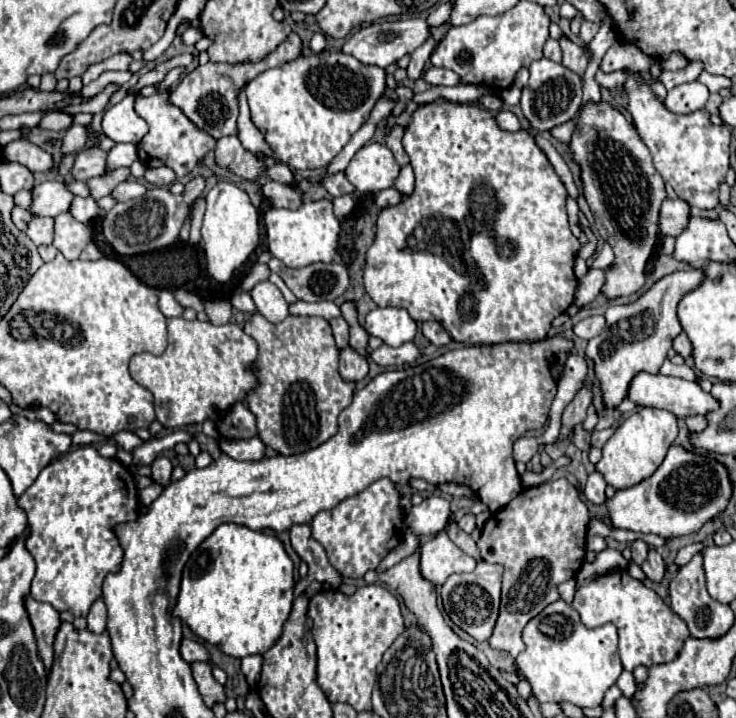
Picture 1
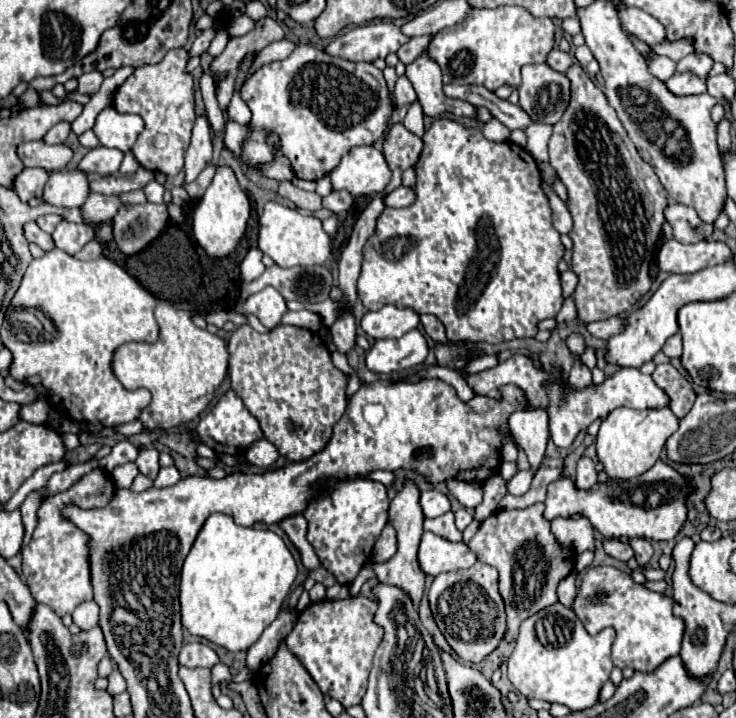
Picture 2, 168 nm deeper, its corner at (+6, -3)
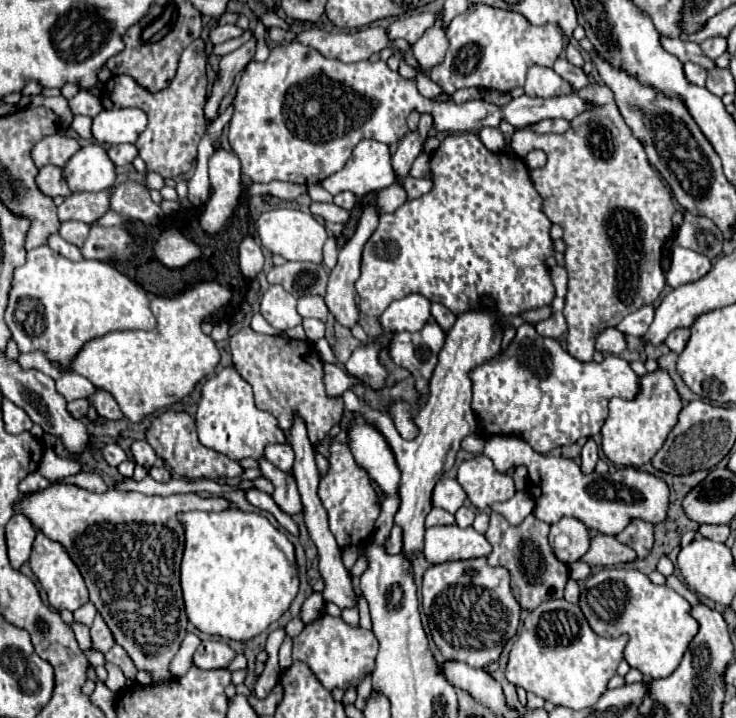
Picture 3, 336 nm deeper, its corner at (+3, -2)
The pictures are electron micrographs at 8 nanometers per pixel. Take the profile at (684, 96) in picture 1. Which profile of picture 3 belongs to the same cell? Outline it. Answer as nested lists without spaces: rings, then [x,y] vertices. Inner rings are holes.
[[[685,63],[685,77],[693,83],[693,85],[705,85],[707,79],[707,71],[703,67],[699,67],[697,63]]]

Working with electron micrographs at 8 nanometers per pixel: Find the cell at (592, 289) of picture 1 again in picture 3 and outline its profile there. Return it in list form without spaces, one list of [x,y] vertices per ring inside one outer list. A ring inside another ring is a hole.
[[[539,307],[539,309],[535,309],[535,311],[523,311],[523,319],[525,321],[529,321],[529,323],[539,323],[539,321],[543,321],[543,319],[547,319],[551,315],[551,307]]]

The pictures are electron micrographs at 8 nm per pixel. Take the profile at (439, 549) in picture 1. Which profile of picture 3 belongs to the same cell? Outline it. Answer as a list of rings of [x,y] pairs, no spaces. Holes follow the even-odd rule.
[[[437,525],[425,531],[423,553],[427,561],[435,565],[457,559],[487,557],[491,553],[491,545],[485,539],[485,535],[477,533],[473,527],[461,529],[459,525]]]

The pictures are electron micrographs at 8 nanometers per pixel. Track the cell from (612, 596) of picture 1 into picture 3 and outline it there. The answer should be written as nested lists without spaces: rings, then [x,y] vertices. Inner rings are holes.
[[[637,569],[597,571],[585,581],[579,607],[597,635],[629,635],[625,661],[639,669],[647,679],[669,677],[699,631],[699,623],[691,617],[691,605],[667,585],[651,583],[649,577]]]

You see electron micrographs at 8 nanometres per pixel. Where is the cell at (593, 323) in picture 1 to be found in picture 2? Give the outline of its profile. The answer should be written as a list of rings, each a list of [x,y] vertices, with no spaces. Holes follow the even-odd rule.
[[[620,316],[586,324],[586,330],[588,330],[594,338],[602,338],[602,340],[608,340],[610,336],[622,332],[622,328],[624,328],[624,318],[620,318]]]

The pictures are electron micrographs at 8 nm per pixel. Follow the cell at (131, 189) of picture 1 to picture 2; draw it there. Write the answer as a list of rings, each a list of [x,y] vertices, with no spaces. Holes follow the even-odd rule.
[[[152,180],[152,182],[148,182],[142,190],[144,190],[144,194],[146,194],[146,200],[148,200],[148,202],[162,202],[164,186],[162,186],[160,182]]]

